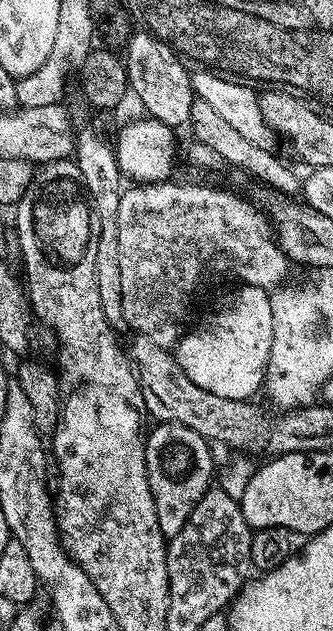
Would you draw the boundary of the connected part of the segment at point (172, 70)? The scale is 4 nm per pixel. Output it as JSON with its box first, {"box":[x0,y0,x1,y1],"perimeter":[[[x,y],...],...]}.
{"box":[127,30,196,129],"perimeter":[[[142,30],[127,44],[127,83],[133,96],[143,103],[148,117],[165,122],[169,127],[178,129],[191,118],[191,103],[196,95],[191,87],[191,72],[183,69],[184,61],[164,40],[158,40],[150,31]]]}

